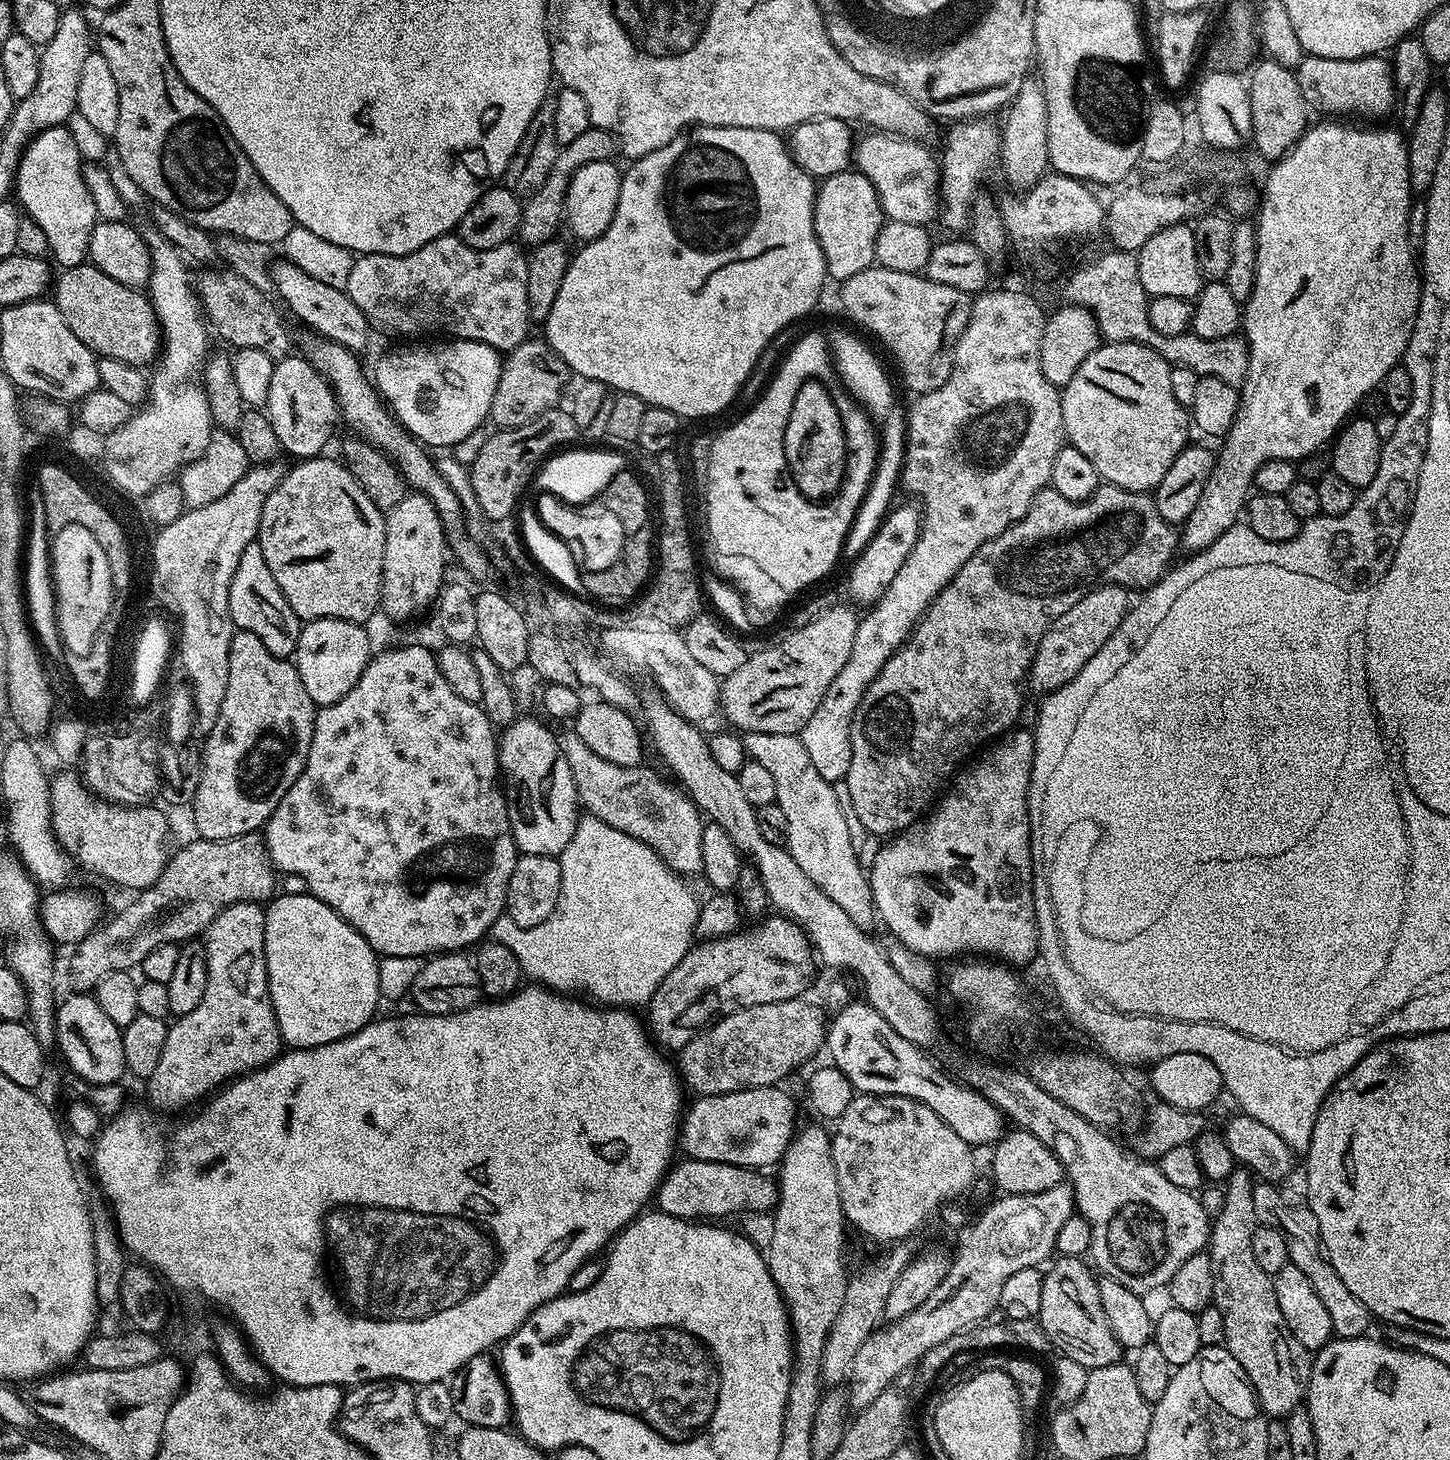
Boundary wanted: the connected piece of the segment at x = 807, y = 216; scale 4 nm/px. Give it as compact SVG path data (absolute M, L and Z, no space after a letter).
M703 126L693 127L691 130L685 130L679 136L675 136L670 142L666 142L666 146L662 146L658 150L654 150L650 154L640 157L639 160L631 161L627 165L626 171L623 173L620 181L620 193L618 194L618 210L614 210L614 218L610 222L610 226L598 238L587 241L583 245L584 248L580 253L573 255L568 261L568 269L566 270L566 278L562 278L562 286L558 289L558 294L554 297L554 307L550 310L550 314L542 321L543 339L547 340L548 345L554 350L554 354L558 354L558 358L562 358L562 362L566 362L566 366L577 377L585 380L597 380L598 382L606 382L606 386L610 386L617 393L629 392L638 398L642 398L645 404L649 406L662 406L666 410L670 410L674 415L681 418L696 420L699 416L716 416L723 408L728 408L740 395L740 389L747 382L748 376L756 369L759 356L766 350L772 339L781 335L785 331L783 329L787 324L792 324L795 320L800 320L816 303L820 300L820 287L823 286L824 280L828 276L826 270L826 262L822 254L822 246L816 237L814 230L814 206L816 205L816 189L817 181L806 170L802 170L802 166L798 166L794 162L792 153L788 151L785 137L778 132L770 130L762 130L761 128L706 128Z

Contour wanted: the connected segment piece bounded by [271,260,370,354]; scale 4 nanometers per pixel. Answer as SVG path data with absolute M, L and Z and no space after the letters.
M284 260L271 265L272 286L275 295L284 299L289 310L301 320L308 328L313 328L317 337L333 340L357 354L363 353L363 348L368 344L368 319L354 306L354 302L348 297L347 291L334 286L326 286L326 282L318 282L318 278L310 278L304 270L294 266L294 262Z

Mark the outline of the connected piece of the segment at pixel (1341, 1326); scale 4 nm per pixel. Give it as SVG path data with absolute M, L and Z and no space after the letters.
M1272 1182L1254 1184L1253 1196L1257 1225L1270 1226L1270 1230L1278 1230L1278 1234L1282 1234L1288 1240L1288 1262L1298 1266L1298 1270L1302 1270L1302 1274L1310 1278L1310 1286L1314 1286L1322 1306L1326 1306L1327 1312L1330 1313L1333 1333L1342 1340L1365 1335L1369 1331L1370 1313L1362 1306L1362 1302L1358 1302L1358 1298L1354 1298L1354 1294L1350 1294L1346 1282L1338 1278L1338 1270L1334 1270L1334 1266L1325 1256L1320 1243L1318 1218L1314 1218L1312 1209L1307 1206L1299 1208L1296 1204L1287 1204L1283 1194L1276 1188L1279 1187Z

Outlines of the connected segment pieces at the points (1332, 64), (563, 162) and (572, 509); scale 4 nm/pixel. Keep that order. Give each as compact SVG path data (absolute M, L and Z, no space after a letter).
M1305 55L1294 71L1302 96L1313 111L1378 118L1395 107L1392 68L1385 57L1375 55L1362 59L1330 59Z
M594 127L588 128L586 134L578 134L578 138L574 138L574 142L563 145L541 188L523 201L519 239L524 239L523 243L528 246L535 246L553 239L559 233L556 231L562 228L562 221L565 219L564 196L568 192L568 183L572 180L572 176L583 164L589 164L595 160L612 160L617 152L616 139L606 130Z
M541 491L537 496L534 503L540 520L558 538L568 544L570 551L579 563L579 567L585 573L606 572L608 568L614 566L614 562L618 562L626 534L622 530L622 522L618 522L615 514L603 510L579 512L582 511L579 507L565 503L550 492Z

